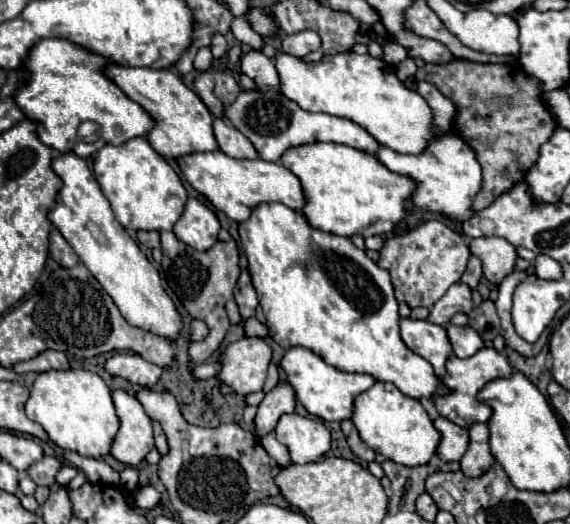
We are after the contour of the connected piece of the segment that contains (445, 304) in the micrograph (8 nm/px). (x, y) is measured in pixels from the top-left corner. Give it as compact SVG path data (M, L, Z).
M453 283L447 293L431 307L429 321L435 325L447 325L455 313L469 313L473 309L471 289L465 283Z

